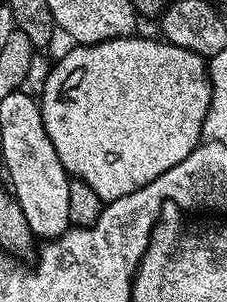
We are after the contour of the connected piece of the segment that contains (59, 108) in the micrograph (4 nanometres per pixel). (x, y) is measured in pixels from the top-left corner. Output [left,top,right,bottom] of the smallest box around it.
[39,37,211,204]

